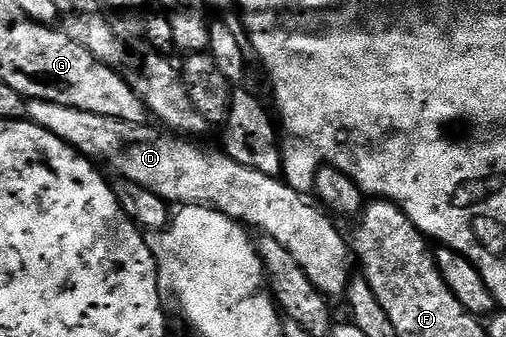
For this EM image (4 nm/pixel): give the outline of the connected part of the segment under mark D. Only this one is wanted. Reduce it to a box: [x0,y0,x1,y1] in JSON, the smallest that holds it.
[26,100,354,299]

